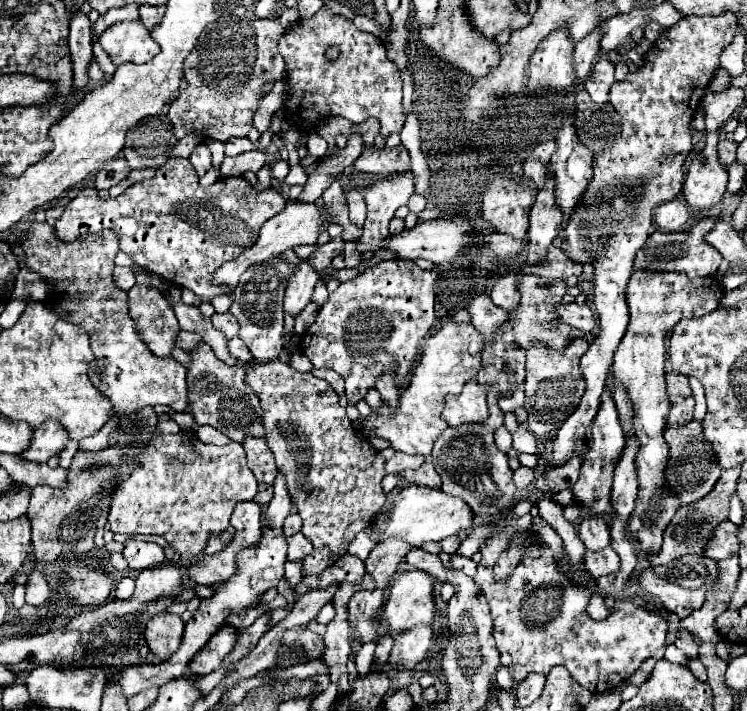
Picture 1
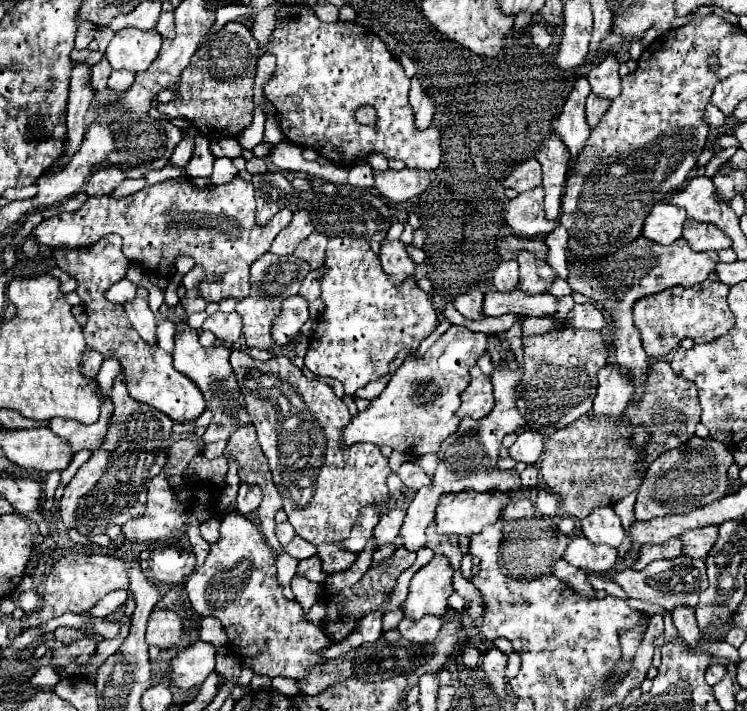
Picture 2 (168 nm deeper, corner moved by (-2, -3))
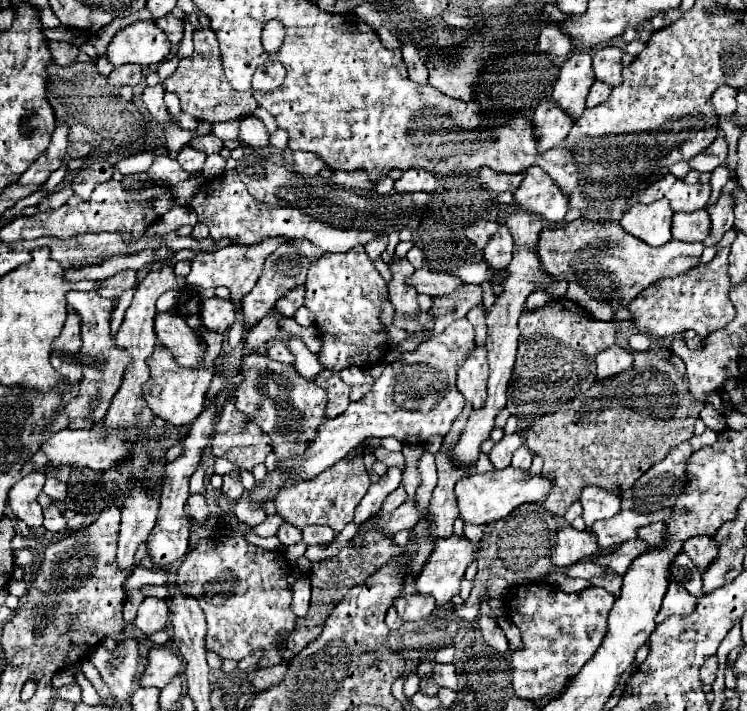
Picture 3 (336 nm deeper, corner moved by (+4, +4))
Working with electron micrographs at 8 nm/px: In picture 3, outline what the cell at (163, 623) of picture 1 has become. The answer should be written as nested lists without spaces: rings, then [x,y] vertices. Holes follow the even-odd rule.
[[[147,596],[143,600],[143,604],[139,606],[139,612],[137,612],[137,618],[135,618],[135,626],[151,636],[159,630],[165,630],[167,628],[167,622],[169,622],[169,606],[165,600],[161,598],[153,598],[153,596]]]

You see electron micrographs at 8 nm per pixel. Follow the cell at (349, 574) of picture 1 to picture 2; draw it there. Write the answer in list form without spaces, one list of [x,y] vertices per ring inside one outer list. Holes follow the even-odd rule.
[[[321,545],[317,547],[317,555],[321,557],[323,561],[323,569],[327,573],[339,573],[339,571],[345,571],[349,565],[355,563],[357,555],[347,551],[347,549],[341,549],[339,545]]]

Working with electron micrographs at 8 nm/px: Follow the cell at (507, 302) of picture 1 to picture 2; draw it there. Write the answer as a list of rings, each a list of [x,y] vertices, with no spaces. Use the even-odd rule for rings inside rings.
[[[503,261],[495,275],[493,275],[493,285],[497,291],[513,291],[517,289],[519,283],[519,265],[517,261]]]

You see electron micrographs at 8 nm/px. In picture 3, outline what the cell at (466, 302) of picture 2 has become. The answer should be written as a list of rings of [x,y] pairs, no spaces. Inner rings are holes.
[[[419,268],[409,276],[407,280],[409,286],[413,286],[419,294],[429,294],[429,296],[447,296],[455,288],[461,286],[461,280],[443,272],[433,272],[429,268]]]

